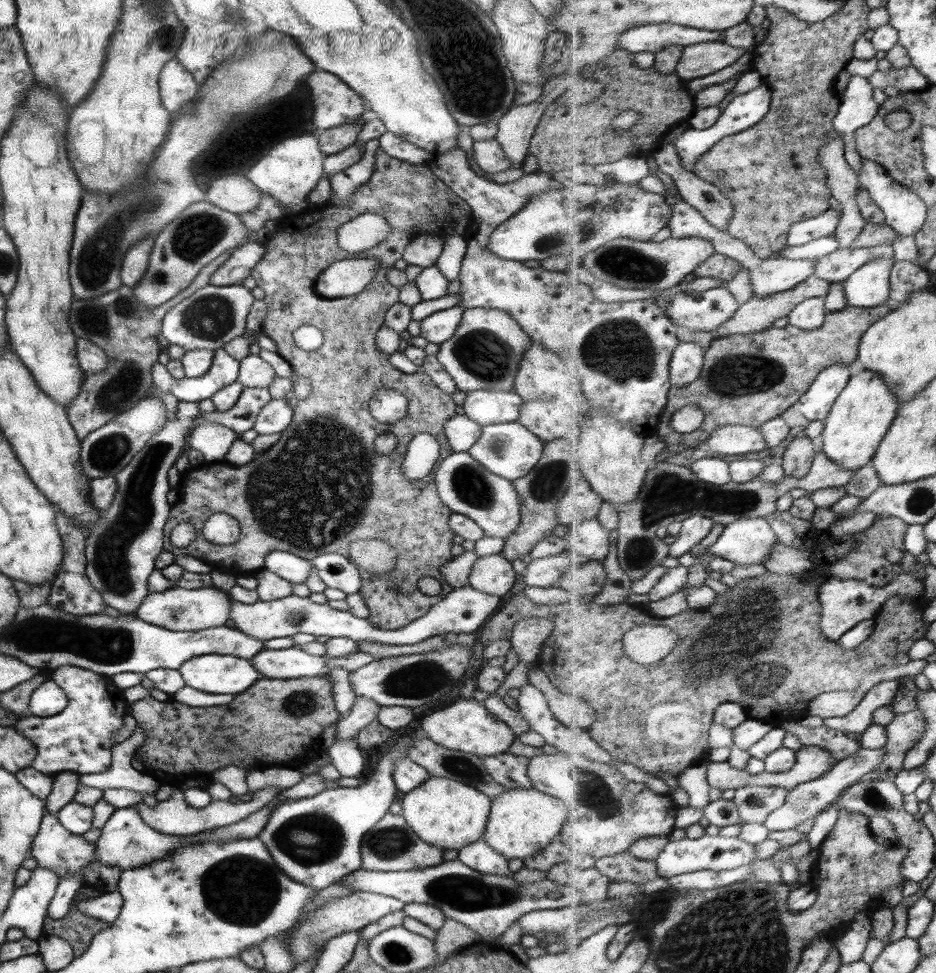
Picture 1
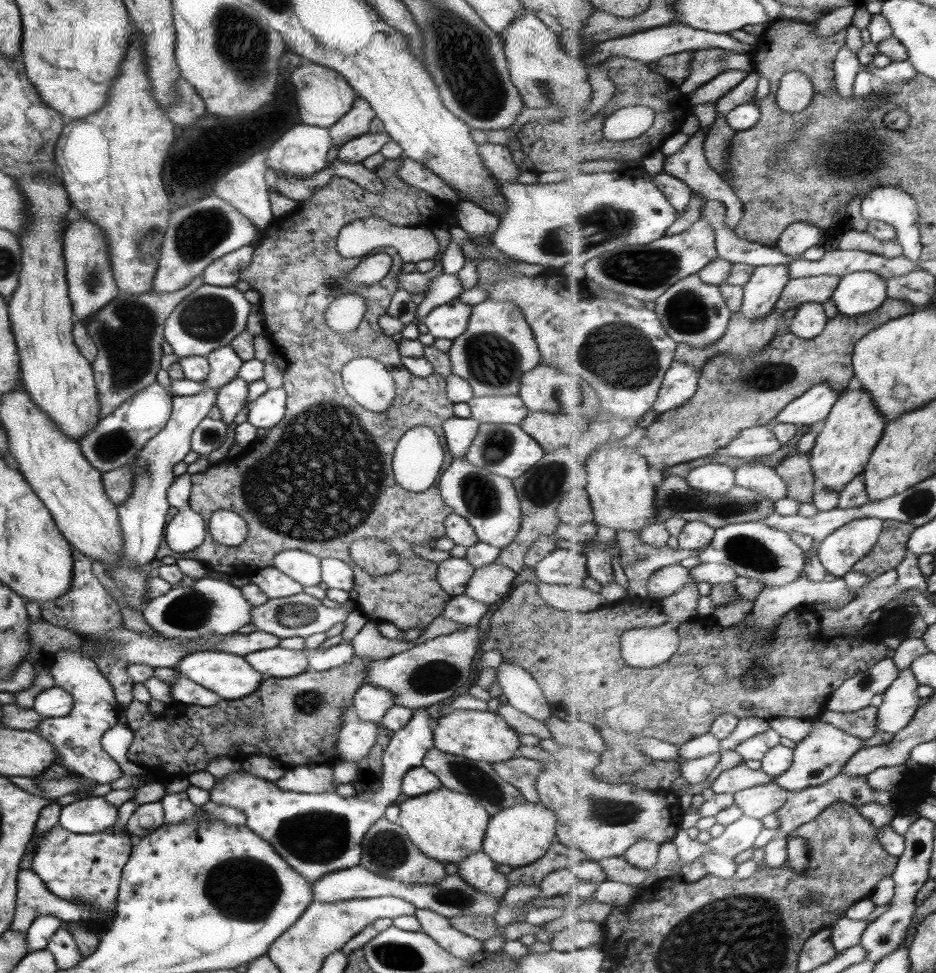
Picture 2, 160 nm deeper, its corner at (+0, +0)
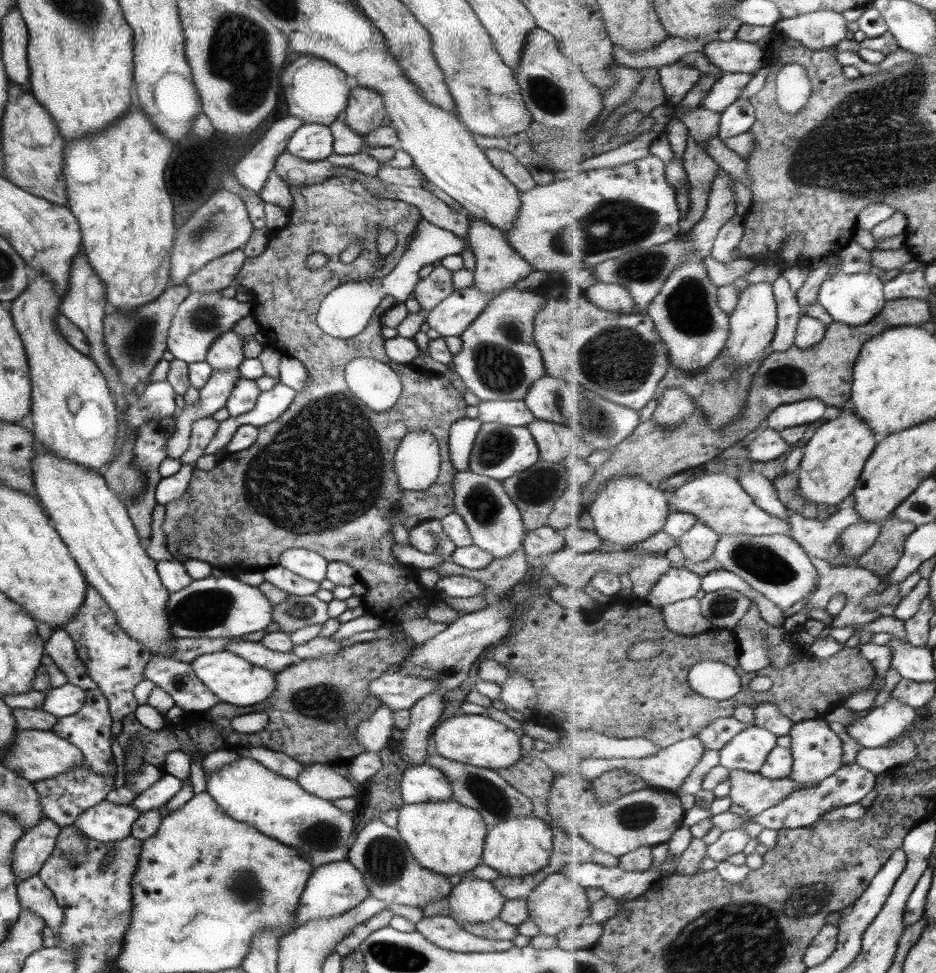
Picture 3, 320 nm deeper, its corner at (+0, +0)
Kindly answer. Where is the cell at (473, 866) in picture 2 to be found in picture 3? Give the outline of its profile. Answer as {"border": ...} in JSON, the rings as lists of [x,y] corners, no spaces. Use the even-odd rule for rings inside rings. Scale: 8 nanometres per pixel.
{"border":[[[463,876],[448,894],[448,917],[458,925],[481,924],[498,918],[505,898],[493,889],[491,881]]]}

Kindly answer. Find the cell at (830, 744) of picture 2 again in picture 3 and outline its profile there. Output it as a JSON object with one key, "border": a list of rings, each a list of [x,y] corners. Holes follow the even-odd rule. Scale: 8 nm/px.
{"border":[[[823,717],[811,718],[811,720],[795,721],[791,729],[791,756],[793,756],[793,768],[789,778],[799,782],[821,782],[833,776],[844,764],[843,740],[831,728],[829,722]]]}

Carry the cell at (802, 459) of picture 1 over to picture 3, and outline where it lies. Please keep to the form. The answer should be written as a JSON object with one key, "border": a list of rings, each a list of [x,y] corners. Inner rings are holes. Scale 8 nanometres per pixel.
{"border":[[[798,470],[786,473],[784,471],[774,480],[779,498],[787,508],[794,508],[806,517],[815,521],[817,516],[817,504],[804,498],[800,493]]]}

